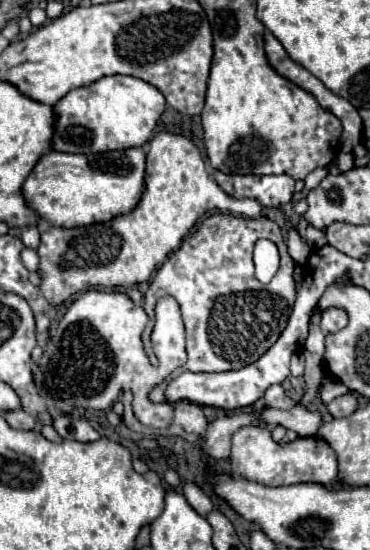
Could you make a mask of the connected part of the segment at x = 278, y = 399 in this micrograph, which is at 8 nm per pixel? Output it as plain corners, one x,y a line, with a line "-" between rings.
271,385
267,391
265,391
265,397
263,401
269,405
269,407
275,407
275,409
291,409
295,405
295,401
291,397
285,397
285,391
281,385

